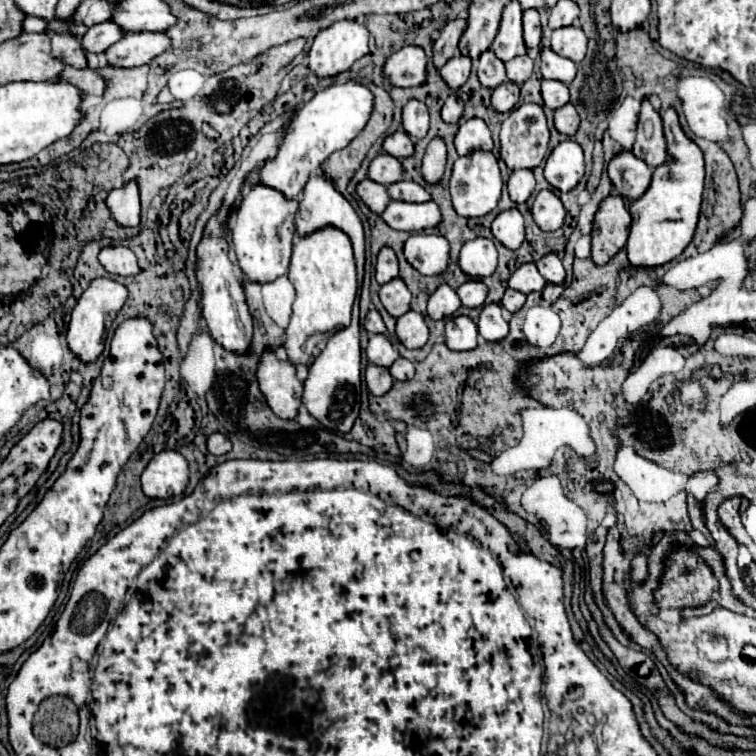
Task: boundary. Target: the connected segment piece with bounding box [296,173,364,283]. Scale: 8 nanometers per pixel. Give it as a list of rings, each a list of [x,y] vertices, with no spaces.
[[[320,173],[306,183],[306,187],[300,195],[300,209],[296,211],[296,235],[306,237],[308,233],[314,233],[316,229],[324,229],[328,225],[332,225],[334,229],[344,229],[344,233],[348,233],[348,239],[352,241],[352,247],[354,247],[358,281],[362,283],[362,275],[364,275],[364,229],[362,229],[362,223],[360,223],[358,215],[354,213],[352,205],[334,189],[334,185],[326,179],[326,175]]]

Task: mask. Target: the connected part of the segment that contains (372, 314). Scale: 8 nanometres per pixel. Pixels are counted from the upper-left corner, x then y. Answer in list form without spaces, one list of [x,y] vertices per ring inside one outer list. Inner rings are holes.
[[[370,309],[368,315],[366,315],[366,321],[364,321],[364,329],[368,333],[384,333],[386,331],[386,325],[380,317],[380,313],[376,309]]]

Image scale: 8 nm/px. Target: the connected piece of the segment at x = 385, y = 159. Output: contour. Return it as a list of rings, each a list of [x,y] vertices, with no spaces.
[[[380,153],[368,165],[368,179],[376,181],[380,185],[396,183],[396,181],[400,181],[400,177],[402,177],[400,161],[388,153]]]

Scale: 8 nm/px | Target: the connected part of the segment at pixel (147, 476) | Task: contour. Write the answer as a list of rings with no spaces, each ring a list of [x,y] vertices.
[[[160,451],[142,473],[142,491],[152,499],[182,495],[188,485],[188,461],[178,451]]]

